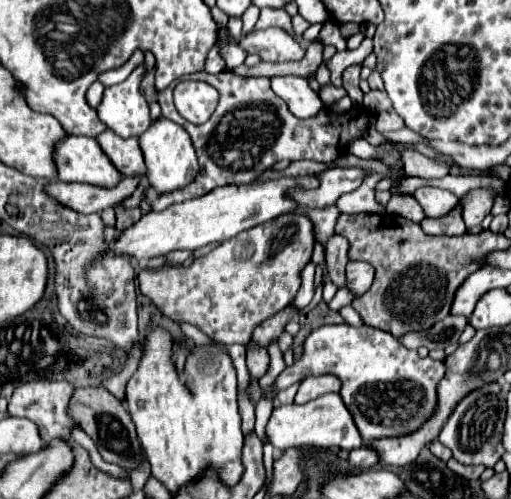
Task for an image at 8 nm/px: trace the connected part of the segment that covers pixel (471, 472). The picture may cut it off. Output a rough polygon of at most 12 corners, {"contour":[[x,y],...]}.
{"contour":[[456,459],[448,461],[454,473],[464,479],[478,479],[482,465],[462,465]]}

